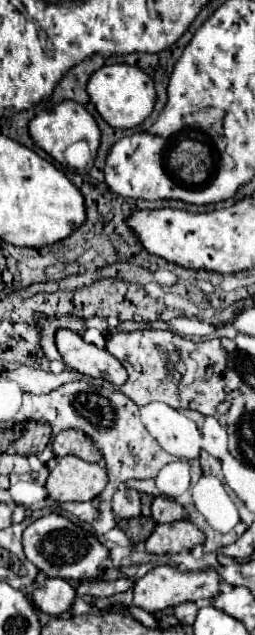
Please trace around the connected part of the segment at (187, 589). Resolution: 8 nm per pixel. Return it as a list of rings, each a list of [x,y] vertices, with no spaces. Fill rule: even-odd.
[[[158,565],[134,583],[134,605],[148,613],[156,613],[156,611],[162,611],[166,607],[176,607],[186,601],[192,601],[192,603],[210,601],[220,593],[220,583],[222,583],[222,577],[216,569],[180,571],[178,567]]]

